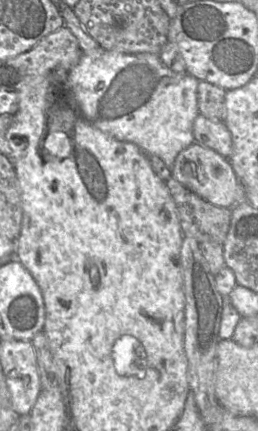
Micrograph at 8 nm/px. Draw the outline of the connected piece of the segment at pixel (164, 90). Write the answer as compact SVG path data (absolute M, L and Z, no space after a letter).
M105 50L104 54L99 58L92 58L85 54L82 55L79 63L71 69L67 76L65 81L65 94L67 94L67 102L72 104L86 121L118 140L135 144L147 155L159 156L164 161L167 168L171 170L177 155L195 141L193 136L193 124L199 114L197 102L198 83L199 80L187 72L177 73L167 68L161 62L159 55L150 53L124 54Z

